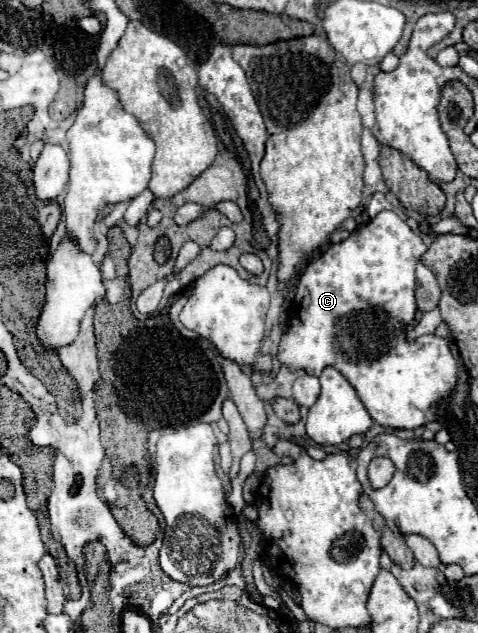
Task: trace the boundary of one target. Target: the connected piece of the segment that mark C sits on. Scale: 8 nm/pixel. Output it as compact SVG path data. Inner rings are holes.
M382 211L382 213L378 213L378 217L374 217L370 223L354 229L346 241L342 241L338 245L330 245L318 259L310 261L310 265L306 267L306 271L298 279L296 297L294 297L294 303L290 307L290 327L284 333L282 343L280 343L280 349L278 349L280 363L286 365L290 371L304 369L306 373L316 375L316 377L322 373L322 369L326 365L334 365L352 383L352 387L356 389L360 401L368 409L370 417L378 425L382 425L382 427L390 427L390 429L418 429L418 427L434 421L438 399L442 395L448 395L452 391L452 387L456 385L456 361L454 361L454 357L450 353L448 343L444 339L440 339L440 337L420 337L414 343L406 341L406 325L412 321L412 315L416 313L416 261L426 251L428 251L428 247L424 245L424 241L420 239L420 235L416 235L394 211Z

